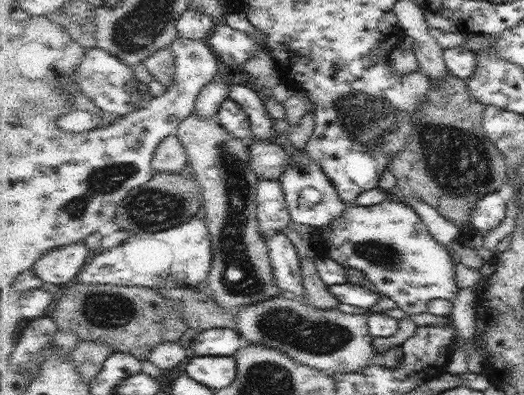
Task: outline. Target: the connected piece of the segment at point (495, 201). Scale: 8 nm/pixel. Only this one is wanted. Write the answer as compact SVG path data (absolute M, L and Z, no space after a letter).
M499 191L486 194L479 199L477 206L470 212L471 224L477 229L479 235L485 235L506 218L508 204L499 195Z

